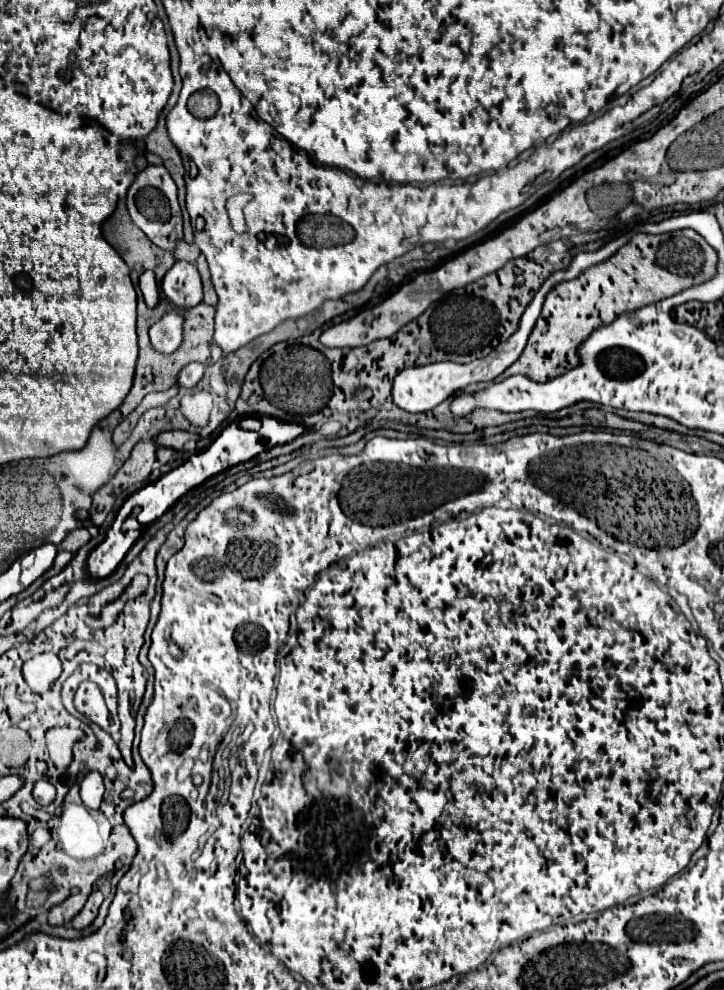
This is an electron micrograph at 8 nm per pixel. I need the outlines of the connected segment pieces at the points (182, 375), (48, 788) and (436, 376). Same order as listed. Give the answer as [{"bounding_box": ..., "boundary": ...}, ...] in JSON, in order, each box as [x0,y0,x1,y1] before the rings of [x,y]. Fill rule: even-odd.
[{"bounding_box":[177,363,205,389],"boundary":[[[189,363],[189,365],[185,365],[185,367],[179,371],[179,375],[177,375],[177,385],[191,389],[191,387],[195,387],[195,385],[201,381],[203,373],[205,373],[205,365],[201,365],[201,363]]]},{"bounding_box":[33,781,55,805],"boundary":[[[37,781],[33,787],[33,799],[39,805],[49,805],[55,801],[55,787],[49,781]]]},{"bounding_box":[393,361,459,413],"boundary":[[[443,361],[423,367],[409,367],[403,369],[393,381],[393,403],[403,411],[423,413],[423,411],[431,411],[433,407],[437,407],[457,391],[459,391],[459,363]]]}]

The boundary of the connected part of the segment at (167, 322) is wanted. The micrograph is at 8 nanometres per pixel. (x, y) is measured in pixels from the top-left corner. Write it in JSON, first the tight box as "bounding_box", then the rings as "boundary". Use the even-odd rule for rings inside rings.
{"bounding_box":[149,311,183,347],"boundary":[[[175,311],[167,313],[163,319],[151,325],[149,337],[153,347],[179,347],[183,333],[183,317]]]}

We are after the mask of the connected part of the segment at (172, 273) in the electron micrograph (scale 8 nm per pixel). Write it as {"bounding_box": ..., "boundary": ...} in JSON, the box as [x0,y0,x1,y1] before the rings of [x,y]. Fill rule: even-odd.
{"bounding_box":[161,261,203,307],"boundary":[[[175,261],[175,265],[165,273],[161,289],[177,307],[195,307],[203,301],[199,271],[195,265],[185,261]]]}

